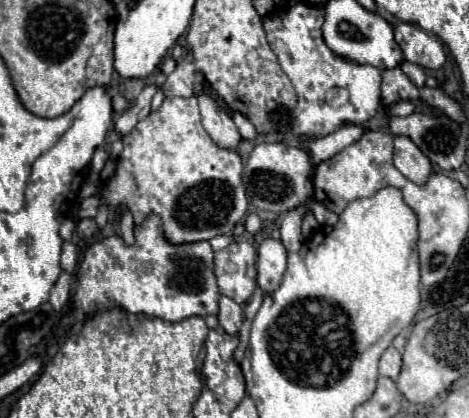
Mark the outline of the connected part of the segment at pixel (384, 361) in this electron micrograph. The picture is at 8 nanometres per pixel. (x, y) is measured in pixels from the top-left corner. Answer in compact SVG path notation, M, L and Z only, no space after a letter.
M388 347L388 349L384 351L384 355L380 357L380 365L378 365L380 375L390 377L390 379L396 381L398 373L400 373L400 367L402 367L402 357L400 357L400 353L398 353L394 347Z

